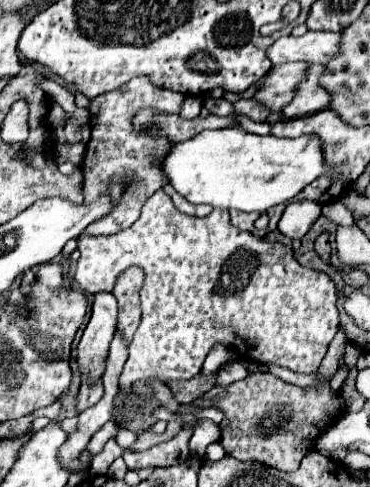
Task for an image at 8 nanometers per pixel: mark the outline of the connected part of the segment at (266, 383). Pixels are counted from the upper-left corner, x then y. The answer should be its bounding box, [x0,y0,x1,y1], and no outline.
[153,327,348,471]

